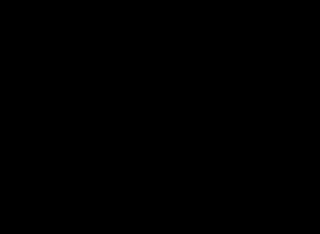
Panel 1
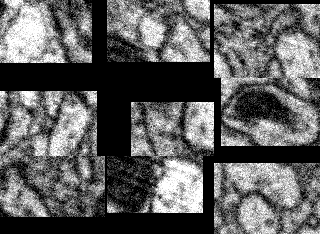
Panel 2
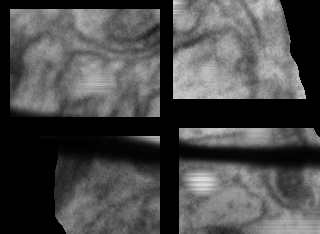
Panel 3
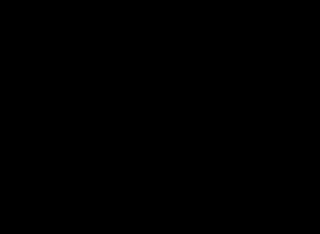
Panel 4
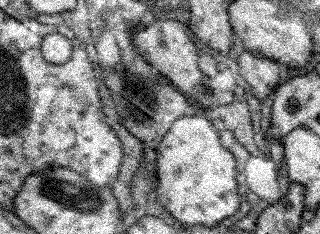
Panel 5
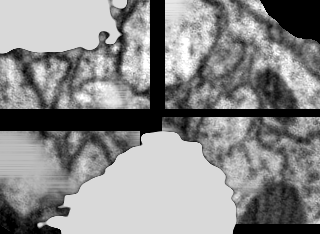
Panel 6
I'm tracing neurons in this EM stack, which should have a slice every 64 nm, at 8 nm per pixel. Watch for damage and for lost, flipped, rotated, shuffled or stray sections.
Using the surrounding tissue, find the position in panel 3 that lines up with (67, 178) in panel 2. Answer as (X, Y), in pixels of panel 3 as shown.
(138, 213)

